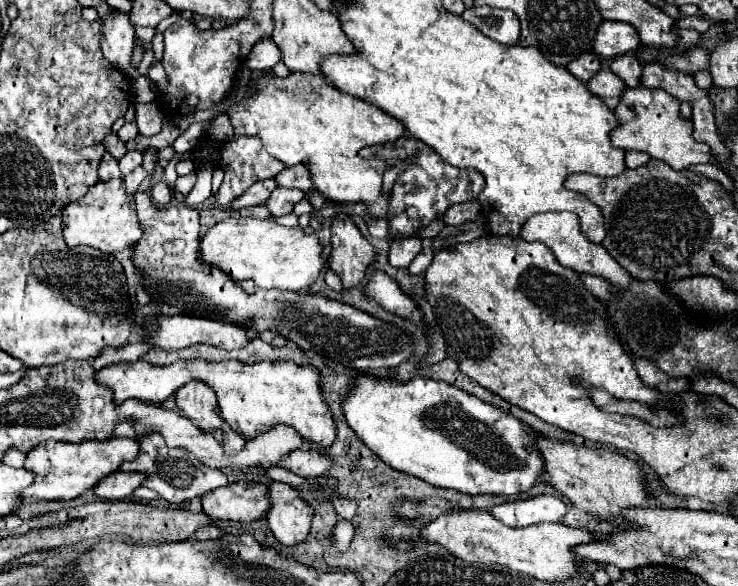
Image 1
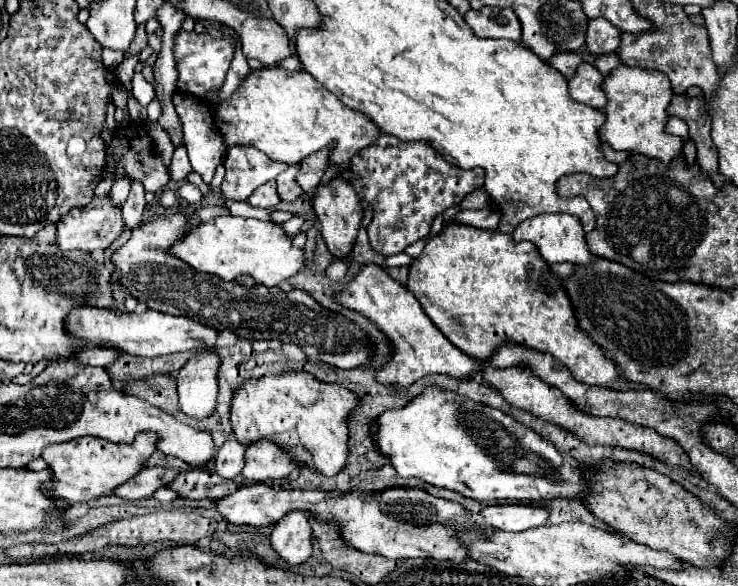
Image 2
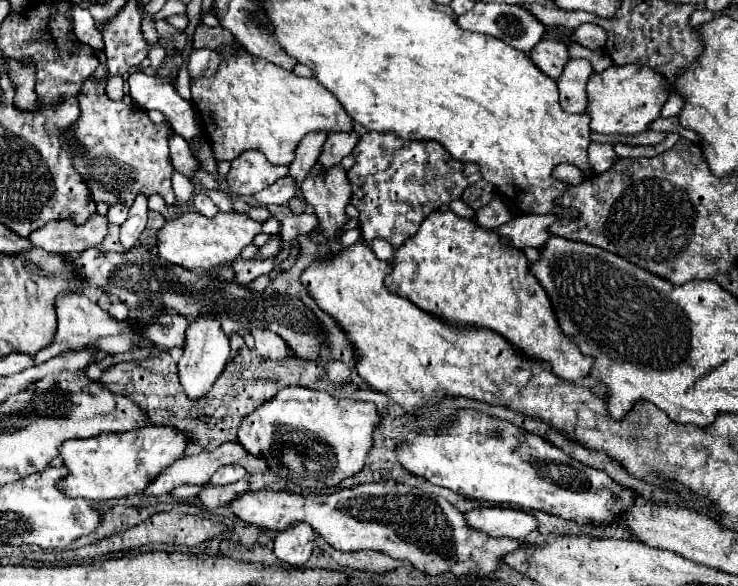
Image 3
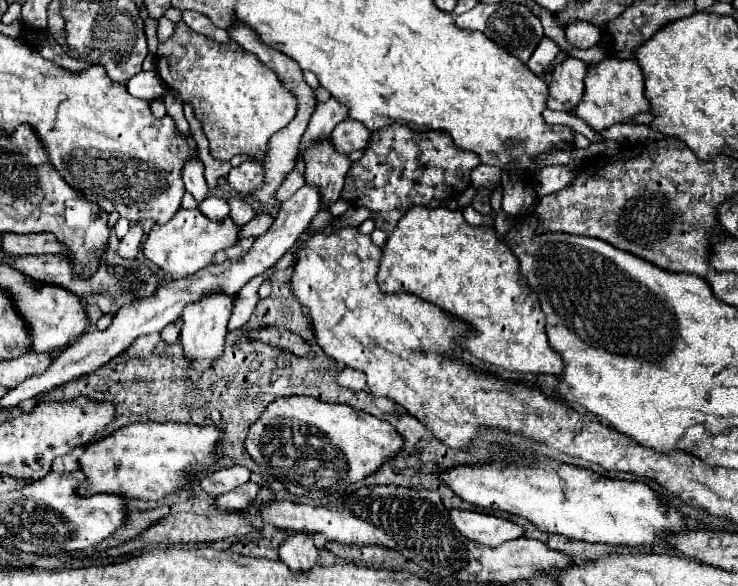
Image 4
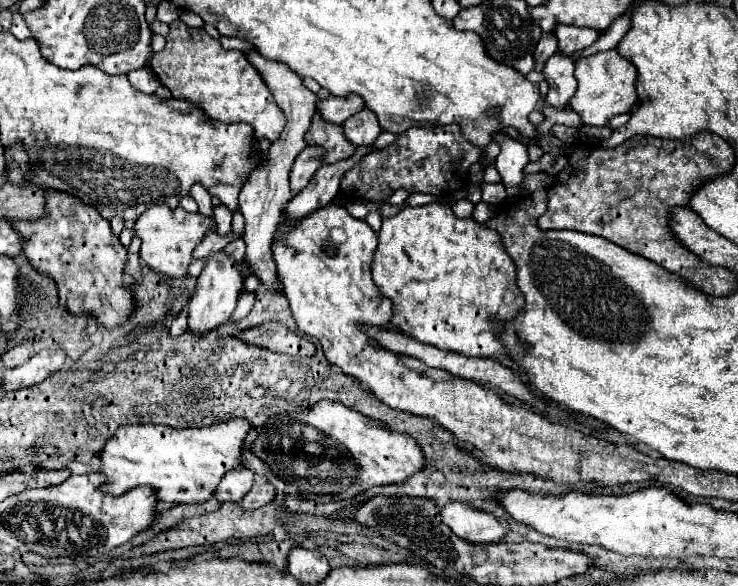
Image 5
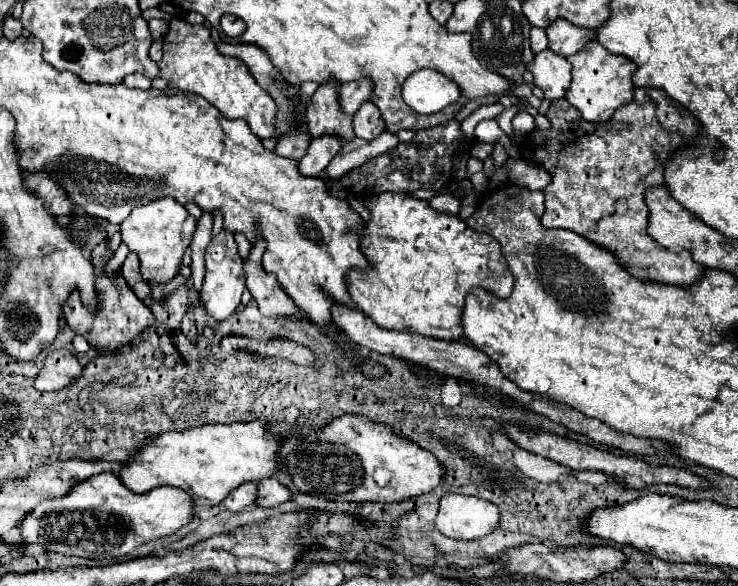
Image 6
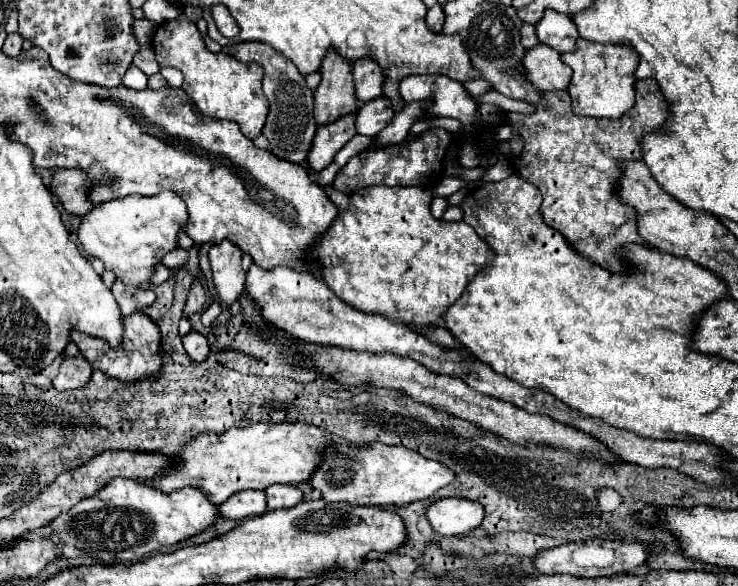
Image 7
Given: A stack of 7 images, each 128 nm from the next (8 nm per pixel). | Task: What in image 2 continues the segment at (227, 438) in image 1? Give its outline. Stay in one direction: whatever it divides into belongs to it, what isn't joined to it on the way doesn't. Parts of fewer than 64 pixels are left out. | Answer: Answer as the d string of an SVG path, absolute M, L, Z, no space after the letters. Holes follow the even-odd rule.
M230 438L228 442L224 442L224 446L216 450L214 472L226 480L234 480L244 468L244 452L246 452L246 446Z

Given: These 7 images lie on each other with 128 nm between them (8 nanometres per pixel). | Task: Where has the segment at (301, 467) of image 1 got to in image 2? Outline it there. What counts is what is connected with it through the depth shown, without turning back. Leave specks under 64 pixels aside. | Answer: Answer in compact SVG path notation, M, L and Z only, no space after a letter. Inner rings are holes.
M260 440L256 444L250 444L244 452L244 462L246 462L248 482L286 478L292 470L296 470L296 464L290 460L290 456L270 440Z

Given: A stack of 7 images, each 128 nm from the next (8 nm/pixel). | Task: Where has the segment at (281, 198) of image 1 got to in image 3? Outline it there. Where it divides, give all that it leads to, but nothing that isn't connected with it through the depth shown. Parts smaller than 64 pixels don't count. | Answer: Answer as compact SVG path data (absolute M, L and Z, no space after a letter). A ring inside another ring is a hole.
M310 132L310 136L304 136L304 140L300 140L300 144L296 146L294 160L288 166L290 168L288 176L292 176L296 180L296 184L304 182L312 164L316 164L316 160L320 158L326 136L328 136L328 132Z

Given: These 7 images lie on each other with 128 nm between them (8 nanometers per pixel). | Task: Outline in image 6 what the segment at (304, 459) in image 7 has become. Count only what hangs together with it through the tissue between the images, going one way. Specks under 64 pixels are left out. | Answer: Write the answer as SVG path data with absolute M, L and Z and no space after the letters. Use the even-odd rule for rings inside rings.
M258 418L254 422L246 422L246 424L206 424L200 428L190 428L186 432L164 432L162 436L154 438L152 442L146 442L140 452L138 458L134 462L128 462L122 472L120 472L120 480L124 484L128 484L128 488L132 492L144 494L152 488L158 486L176 486L186 490L192 500L196 502L196 506L216 506L220 504L234 488L238 488L244 482L260 482L264 478L274 476L280 470L278 464L278 450L282 446L280 438L268 438L268 420Z

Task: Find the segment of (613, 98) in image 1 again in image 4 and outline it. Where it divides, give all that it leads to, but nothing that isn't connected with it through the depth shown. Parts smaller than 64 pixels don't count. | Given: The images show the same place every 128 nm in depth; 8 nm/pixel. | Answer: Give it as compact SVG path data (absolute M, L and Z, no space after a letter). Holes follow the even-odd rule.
M566 58L562 64L554 68L554 72L548 78L548 100L546 106L550 110L568 110L582 100L584 94L584 76L586 76L586 64L578 58Z

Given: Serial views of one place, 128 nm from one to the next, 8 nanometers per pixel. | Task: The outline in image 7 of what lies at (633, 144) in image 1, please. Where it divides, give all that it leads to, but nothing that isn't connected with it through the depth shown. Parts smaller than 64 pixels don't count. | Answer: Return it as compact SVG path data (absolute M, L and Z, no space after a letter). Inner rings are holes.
M578 38L576 52L562 54L562 62L572 68L572 80L568 94L572 98L572 112L578 116L592 118L618 118L628 112L634 104L634 72L638 66L636 50L628 44L596 44L584 38Z

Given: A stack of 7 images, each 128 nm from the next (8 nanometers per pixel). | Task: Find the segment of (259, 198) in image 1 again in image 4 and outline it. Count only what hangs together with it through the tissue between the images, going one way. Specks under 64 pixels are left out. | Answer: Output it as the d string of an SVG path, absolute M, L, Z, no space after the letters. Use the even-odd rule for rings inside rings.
M294 168L290 174L288 174L288 178L284 180L284 184L280 186L280 190L276 192L276 198L278 200L288 200L298 188L302 188L306 184L306 180L304 180L304 168L302 168L302 172L300 172L300 168Z

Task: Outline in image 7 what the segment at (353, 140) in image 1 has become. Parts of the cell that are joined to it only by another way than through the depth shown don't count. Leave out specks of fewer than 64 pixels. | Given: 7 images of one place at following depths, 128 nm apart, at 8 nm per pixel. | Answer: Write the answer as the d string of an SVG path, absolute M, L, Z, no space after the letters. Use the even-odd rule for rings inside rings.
M180 14L176 20L162 22L156 28L152 36L152 48L160 66L172 66L184 72L182 90L194 100L202 116L236 122L240 126L240 132L250 140L260 136L264 120L268 116L268 100L264 100L262 92L260 64L244 64L234 56L210 52L200 32L196 30L196 24L190 22L184 14Z

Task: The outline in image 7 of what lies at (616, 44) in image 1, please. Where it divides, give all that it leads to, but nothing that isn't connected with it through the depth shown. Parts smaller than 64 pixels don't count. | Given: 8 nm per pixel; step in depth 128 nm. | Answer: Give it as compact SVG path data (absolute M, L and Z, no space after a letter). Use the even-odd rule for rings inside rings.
M554 10L544 12L538 24L534 24L536 36L542 44L552 46L554 50L562 52L572 52L576 50L576 40L578 40L578 30L576 24L568 14L560 14Z

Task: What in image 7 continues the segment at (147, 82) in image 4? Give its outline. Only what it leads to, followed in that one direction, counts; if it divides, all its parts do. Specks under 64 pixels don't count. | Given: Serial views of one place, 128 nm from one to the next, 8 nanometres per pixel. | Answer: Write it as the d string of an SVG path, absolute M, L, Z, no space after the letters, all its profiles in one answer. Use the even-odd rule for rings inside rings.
M130 64L128 72L126 72L124 78L122 78L122 84L128 86L128 88L134 88L134 90L144 90L144 88L146 88L146 82L148 82L148 78L146 78L144 72L138 70L134 64Z

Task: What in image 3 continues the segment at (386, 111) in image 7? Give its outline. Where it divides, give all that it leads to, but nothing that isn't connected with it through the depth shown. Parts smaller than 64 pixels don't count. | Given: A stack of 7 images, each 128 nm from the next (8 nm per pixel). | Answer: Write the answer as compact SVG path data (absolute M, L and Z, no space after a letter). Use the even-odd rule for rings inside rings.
M356 130L352 132L332 132L324 144L324 150L322 150L322 156L320 156L320 164L324 168L330 168L334 164L340 164L340 160L344 156L350 156L354 146L358 144L358 138L360 134Z

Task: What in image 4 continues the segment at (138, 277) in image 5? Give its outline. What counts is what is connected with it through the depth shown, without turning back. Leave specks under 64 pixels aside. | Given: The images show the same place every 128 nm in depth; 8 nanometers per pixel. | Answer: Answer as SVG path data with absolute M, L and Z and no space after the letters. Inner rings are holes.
M130 226L130 232L126 234L126 238L124 238L124 240L120 242L120 246L118 246L118 254L120 254L124 260L134 260L136 254L140 252L142 236L144 236L142 226Z

